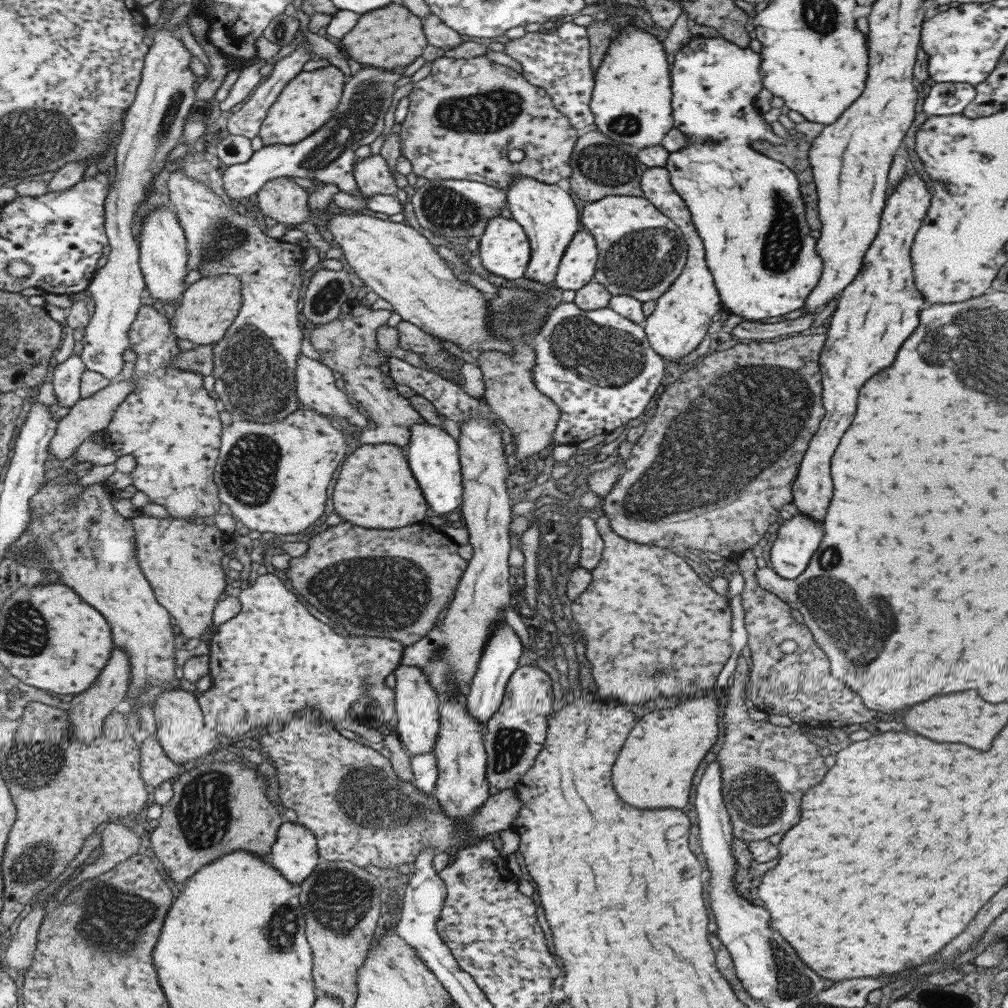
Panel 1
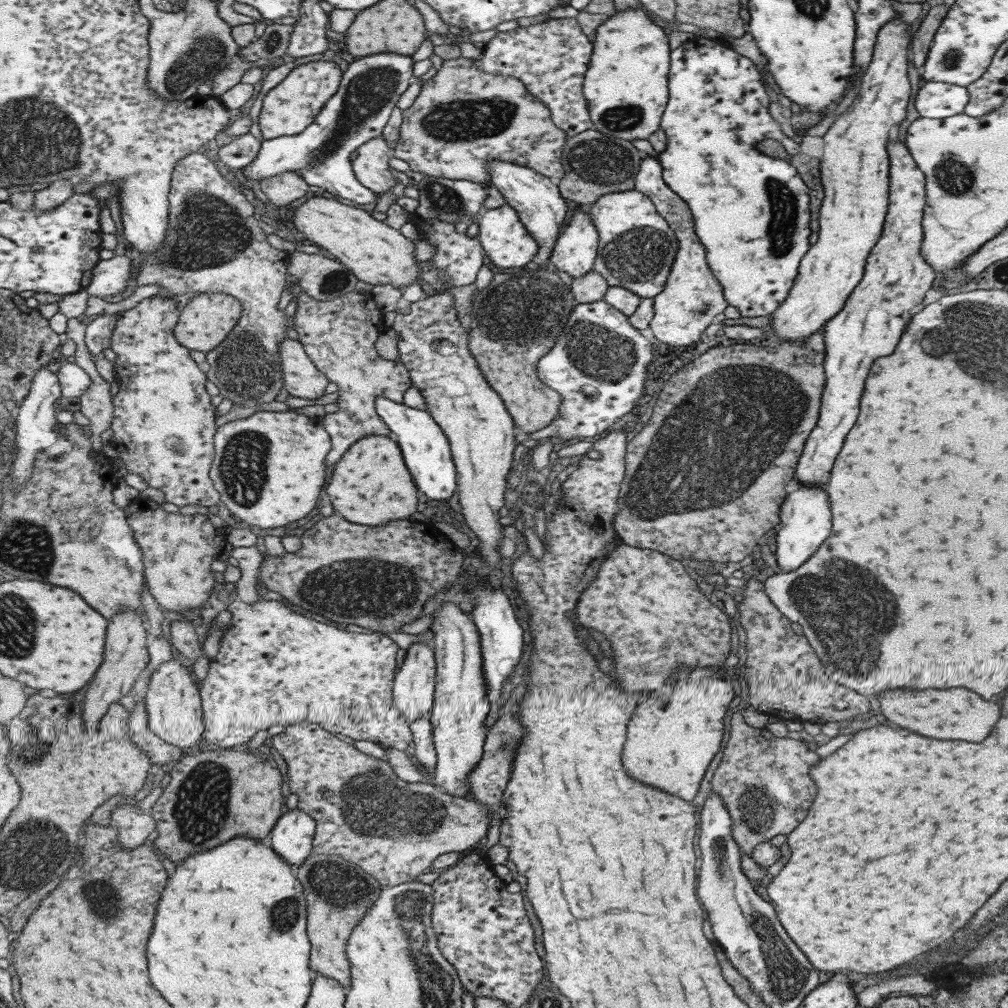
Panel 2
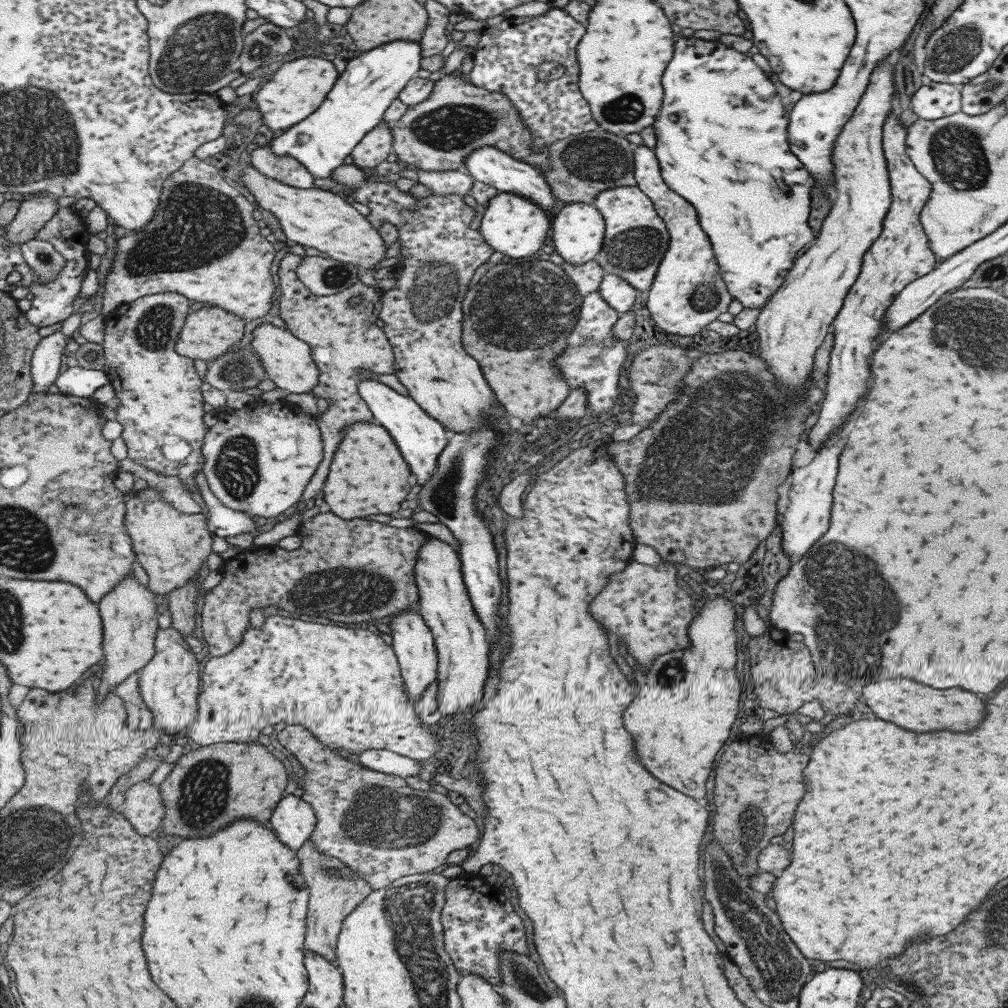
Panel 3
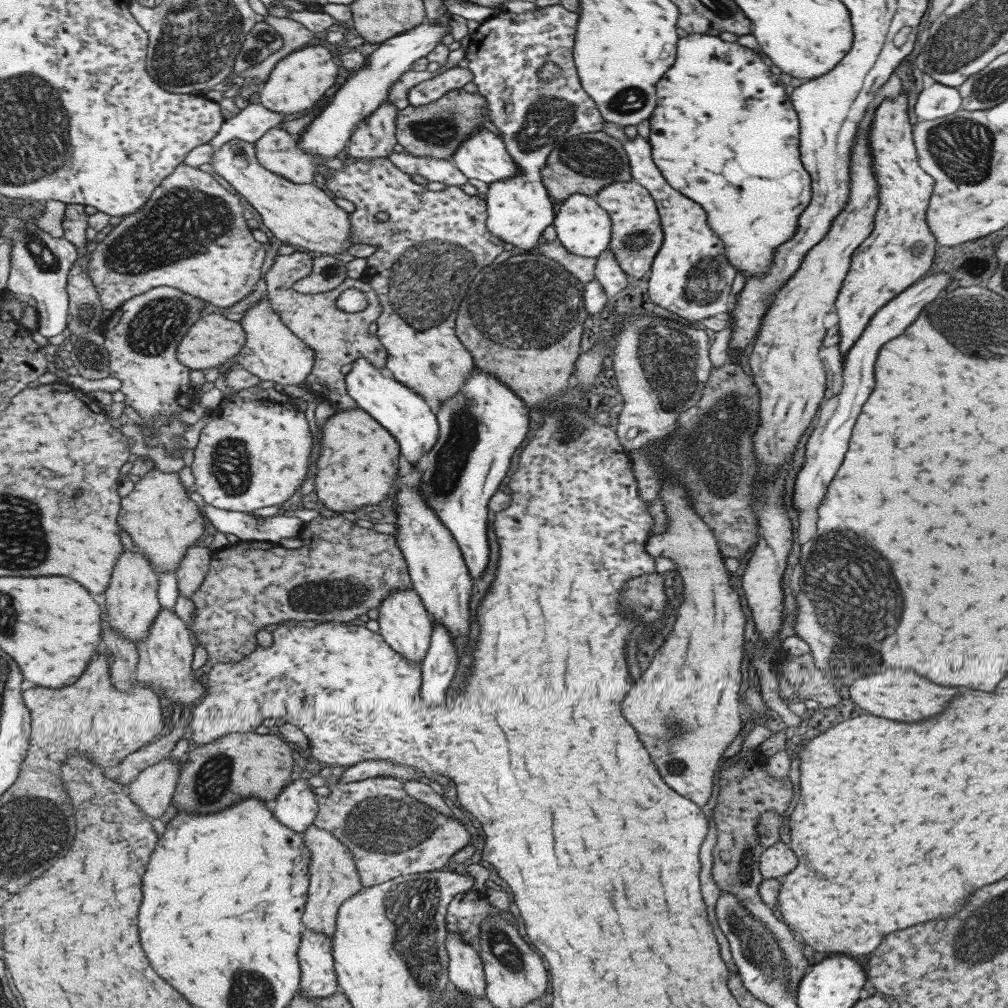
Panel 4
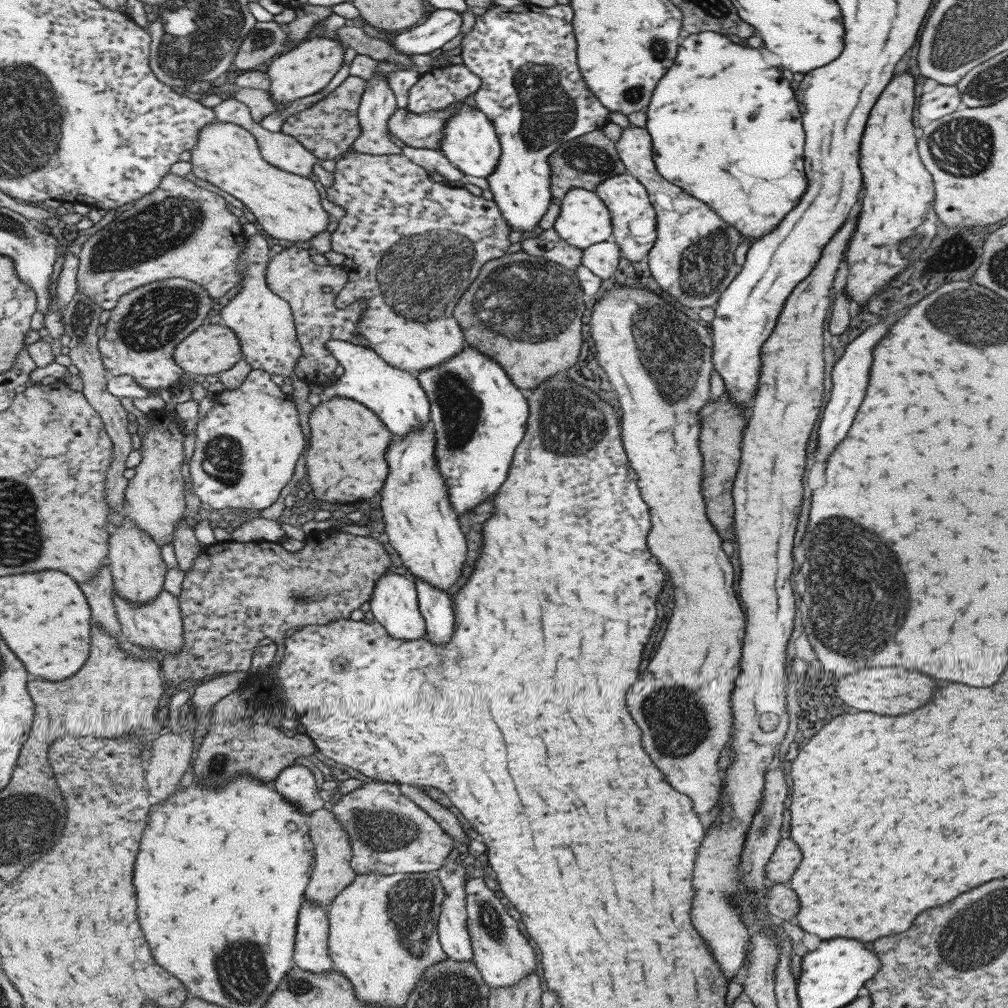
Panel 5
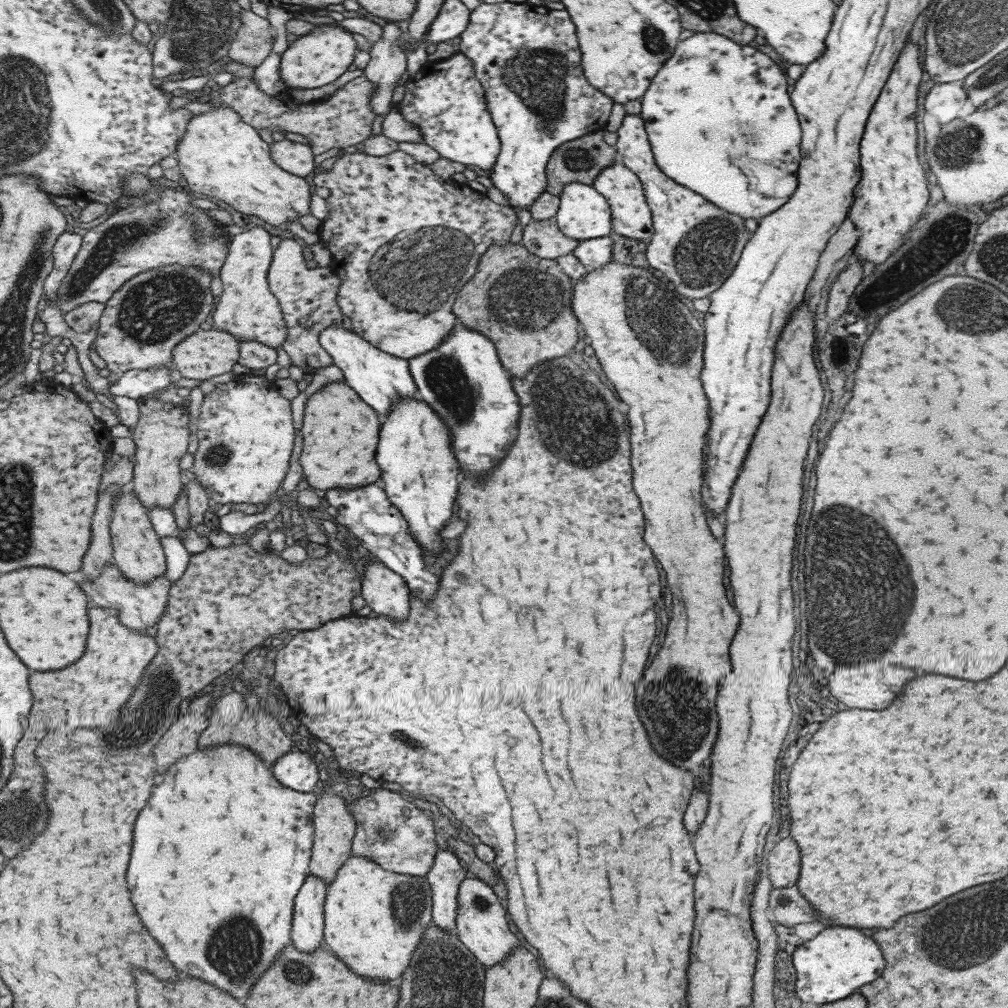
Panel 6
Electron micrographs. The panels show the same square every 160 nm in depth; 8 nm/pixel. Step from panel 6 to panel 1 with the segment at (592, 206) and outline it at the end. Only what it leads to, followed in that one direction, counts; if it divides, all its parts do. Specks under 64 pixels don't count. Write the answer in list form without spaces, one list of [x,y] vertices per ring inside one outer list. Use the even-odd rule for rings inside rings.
[[[582,229],[575,234],[565,247],[558,262],[554,282],[561,290],[579,290],[592,280],[597,260],[597,249],[592,234]]]

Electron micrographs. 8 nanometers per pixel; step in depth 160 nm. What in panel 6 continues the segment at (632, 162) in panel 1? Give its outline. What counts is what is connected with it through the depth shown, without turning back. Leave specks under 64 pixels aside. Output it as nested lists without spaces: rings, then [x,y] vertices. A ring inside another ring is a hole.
[[[595,131],[575,140],[564,142],[553,150],[549,160],[546,162],[546,185],[544,191],[557,197],[558,194],[561,194],[562,186],[570,182],[590,185],[597,174],[601,173],[601,170],[605,170],[606,166],[615,163],[614,158],[615,151],[603,141],[602,131]]]

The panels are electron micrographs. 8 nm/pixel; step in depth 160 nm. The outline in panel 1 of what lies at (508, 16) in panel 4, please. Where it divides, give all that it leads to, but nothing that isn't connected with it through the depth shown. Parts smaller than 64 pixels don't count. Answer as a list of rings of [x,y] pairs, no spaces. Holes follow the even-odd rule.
[[[565,22],[551,34],[539,30],[509,40],[503,44],[502,52],[519,62],[522,77],[529,84],[543,89],[550,96],[555,110],[563,114],[573,128],[582,132],[592,124],[593,118],[588,105],[594,83],[588,50],[585,28]],[[497,215],[488,217],[484,231],[478,239],[477,255],[474,262],[477,268],[484,268],[490,274],[505,278],[505,280],[515,280],[524,276],[527,262],[530,257],[530,246],[528,238],[520,224],[517,224],[512,218],[504,218]]]

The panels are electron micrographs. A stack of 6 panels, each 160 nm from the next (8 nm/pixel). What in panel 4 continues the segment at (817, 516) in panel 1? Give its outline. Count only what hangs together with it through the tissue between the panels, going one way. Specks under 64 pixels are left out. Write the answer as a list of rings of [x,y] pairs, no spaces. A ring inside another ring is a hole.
[[[901,91],[896,98],[884,99],[874,109],[868,130],[868,145],[871,157],[870,167],[872,168],[875,183],[877,183],[878,205],[873,213],[873,226],[868,237],[851,253],[849,270],[838,290],[834,308],[837,314],[837,326],[839,329],[838,347],[840,359],[844,360],[844,354],[849,347],[857,340],[869,319],[887,301],[906,290],[917,278],[927,272],[934,259],[935,249],[938,248],[933,233],[930,232],[925,220],[925,213],[930,199],[933,178],[929,176],[920,166],[917,160],[917,153],[912,139],[912,125],[907,121],[907,95]]]

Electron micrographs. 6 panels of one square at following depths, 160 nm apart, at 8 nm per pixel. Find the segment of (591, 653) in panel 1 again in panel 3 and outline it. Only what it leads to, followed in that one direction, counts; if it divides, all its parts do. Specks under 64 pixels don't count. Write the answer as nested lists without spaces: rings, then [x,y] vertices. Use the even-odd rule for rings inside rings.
[[[630,560],[621,572],[608,576],[607,586],[589,604],[589,612],[593,614],[593,618],[607,624],[609,628],[605,630],[609,634],[621,634],[627,652],[643,670],[651,666],[651,660],[655,656],[689,646],[685,630],[693,620],[697,608],[689,597],[690,591],[682,583],[683,577],[684,573],[669,561],[662,561],[657,566],[647,566]],[[675,582],[679,582],[679,586],[683,588],[677,588]]]

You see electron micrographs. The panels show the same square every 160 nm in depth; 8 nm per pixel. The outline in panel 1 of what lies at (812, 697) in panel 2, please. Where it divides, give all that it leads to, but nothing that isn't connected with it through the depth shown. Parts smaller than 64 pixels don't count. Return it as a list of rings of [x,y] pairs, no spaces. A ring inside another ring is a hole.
[[[745,550],[736,557],[738,570],[742,574],[744,585],[740,592],[741,606],[744,612],[744,628],[747,632],[747,648],[751,657],[751,668],[748,669],[748,682],[744,688],[745,694],[755,707],[765,714],[788,715],[794,726],[810,727],[841,727],[865,722],[865,718],[873,718],[867,707],[862,704],[861,697],[837,678],[831,676],[827,655],[815,644],[809,629],[803,623],[795,623],[789,615],[789,606],[769,591],[763,590],[755,578],[755,558],[750,550]],[[783,642],[793,642],[795,650],[789,654],[781,652]]]

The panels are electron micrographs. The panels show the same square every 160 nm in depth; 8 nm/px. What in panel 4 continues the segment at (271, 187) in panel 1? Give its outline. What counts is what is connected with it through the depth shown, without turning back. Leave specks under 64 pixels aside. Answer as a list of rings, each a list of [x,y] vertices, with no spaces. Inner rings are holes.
[[[280,126],[270,128],[256,142],[258,158],[265,170],[288,179],[289,182],[307,184],[313,181],[318,166],[341,170],[341,160],[323,158],[315,153],[302,151],[292,135]]]

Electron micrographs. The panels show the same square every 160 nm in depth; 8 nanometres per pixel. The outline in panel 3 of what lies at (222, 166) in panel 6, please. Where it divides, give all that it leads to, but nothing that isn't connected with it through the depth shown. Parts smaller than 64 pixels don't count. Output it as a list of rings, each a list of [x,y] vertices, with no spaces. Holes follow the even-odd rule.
[[[253,164],[237,171],[236,175],[258,204],[277,218],[285,240],[325,252],[329,258],[352,264],[361,272],[373,272],[371,267],[383,260],[387,248],[383,247],[379,232],[363,215],[339,196],[335,196],[330,191],[323,192],[315,186],[302,189],[271,180],[265,174],[261,174]]]

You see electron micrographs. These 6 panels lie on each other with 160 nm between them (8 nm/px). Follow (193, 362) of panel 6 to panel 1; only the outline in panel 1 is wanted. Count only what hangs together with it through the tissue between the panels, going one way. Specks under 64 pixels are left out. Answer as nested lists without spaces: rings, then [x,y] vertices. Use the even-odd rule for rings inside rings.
[[[234,274],[200,278],[184,292],[181,303],[171,319],[172,329],[178,338],[190,340],[203,346],[216,344],[228,333],[232,324],[237,322],[238,314],[244,304],[243,283]]]

